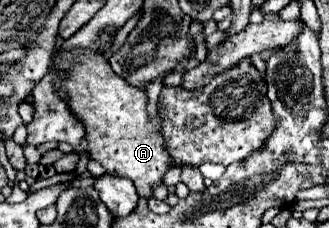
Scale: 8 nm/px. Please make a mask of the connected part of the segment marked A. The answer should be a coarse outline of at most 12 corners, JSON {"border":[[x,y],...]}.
{"border":[[93,50],[55,60],[89,156],[153,198],[173,160],[147,92]]}

